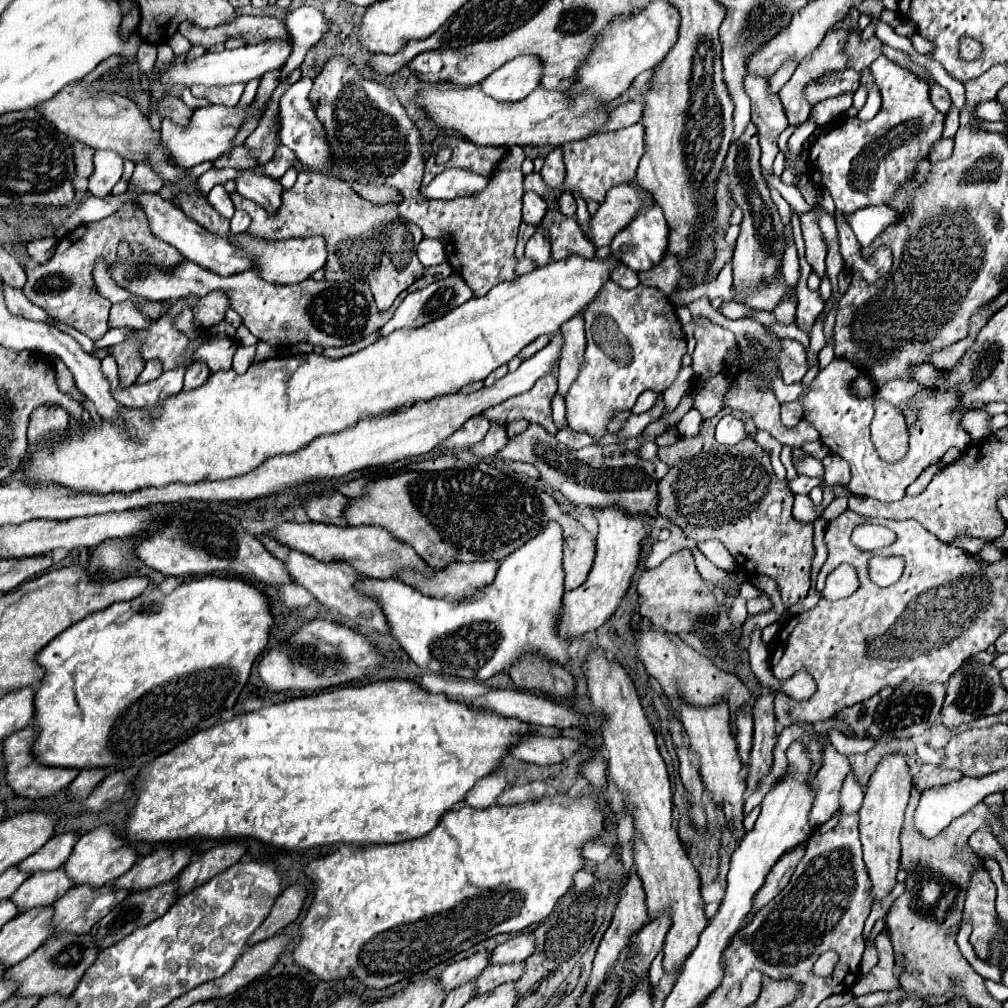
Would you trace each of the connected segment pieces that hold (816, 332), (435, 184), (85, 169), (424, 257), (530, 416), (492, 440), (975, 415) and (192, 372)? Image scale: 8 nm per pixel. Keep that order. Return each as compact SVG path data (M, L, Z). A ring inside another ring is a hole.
M823 312L818 316L812 327L810 334L810 345L807 348L808 353L818 354L820 350L825 346L826 341L823 333L825 317L822 314Z
M445 169L435 179L421 187L421 197L427 199L455 199L463 195L479 193L489 185L489 177L483 177L479 173L473 173L469 169Z
M73 143L73 161L79 177L89 177L93 173L93 149L83 143Z
M425 237L425 239L419 243L419 247L417 247L417 257L419 257L419 261L421 261L425 267L445 263L447 257L445 257L443 241L435 241L435 239Z
M555 371L541 377L535 387L523 395L511 397L495 407L489 407L483 415L497 425L509 425L513 421L525 419L529 423L543 425L549 433L557 433L551 419L551 399L557 393L557 375Z
M493 425L487 433L487 437L483 439L483 443L471 447L471 453L475 453L477 457L483 457L483 459L489 459L493 455L497 455L505 445L507 445L507 435L505 435L505 427L497 427Z
M971 409L971 411L965 411L961 415L961 427L969 433L971 438L971 445L975 445L977 441L985 439L989 435L989 415L985 411L977 411L977 409Z
M193 363L193 367L189 367L185 371L185 385L183 389L189 391L189 389L197 389L201 387L209 377L209 369L203 365L203 363Z

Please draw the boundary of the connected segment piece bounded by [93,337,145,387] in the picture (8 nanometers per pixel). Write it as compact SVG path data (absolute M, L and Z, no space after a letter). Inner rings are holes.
M129 337L129 341L123 341L121 345L115 345L109 349L97 349L93 355L95 357L113 355L119 365L119 385L127 387L127 385L135 383L135 379L139 377L139 373L145 367L141 349L137 349L137 345L141 345L141 341L137 341L137 337Z

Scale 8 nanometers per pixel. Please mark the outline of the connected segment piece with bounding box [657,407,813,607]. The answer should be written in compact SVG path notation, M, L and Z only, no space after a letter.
M723 407L713 419L703 421L701 431L695 437L679 437L669 447L659 447L657 457L669 465L669 473L661 479L659 485L659 515L675 523L685 531L689 539L707 541L717 539L721 541L729 553L735 557L737 565L747 571L749 575L769 575L779 583L779 593L783 603L789 607L799 603L809 591L809 571L813 559L813 527L809 523L799 523L791 515L793 495L787 489L787 483L777 481L769 453L761 449L761 445L753 443L753 437L741 441L741 445L725 447L715 439L715 425L717 421L733 413L733 409Z

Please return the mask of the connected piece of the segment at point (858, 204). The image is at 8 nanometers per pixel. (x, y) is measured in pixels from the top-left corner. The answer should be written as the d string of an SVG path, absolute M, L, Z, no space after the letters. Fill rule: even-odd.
M879 57L873 61L871 73L883 95L881 111L871 121L845 119L839 127L819 135L807 159L813 185L827 189L835 201L835 222L845 268L858 272L863 281L885 277L892 267L892 252L882 245L882 250L876 250L870 259L862 257L860 244L845 217L871 205L889 205L889 197L909 181L913 165L931 155L935 141L941 139L945 121L945 115L933 107L925 81L907 69L897 67L887 57Z

